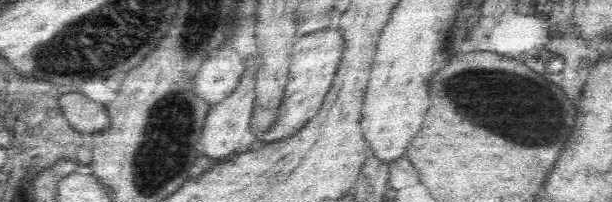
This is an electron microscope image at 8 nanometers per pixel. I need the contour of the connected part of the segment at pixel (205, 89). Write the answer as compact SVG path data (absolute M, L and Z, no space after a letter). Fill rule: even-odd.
M218 49L214 53L216 55L212 59L208 57L208 59L203 61L201 68L196 73L196 77L194 77L194 94L200 100L206 102L210 109L222 103L224 99L227 99L237 89L240 77L244 73L245 64L245 57L238 57L234 51L226 53L224 49Z

